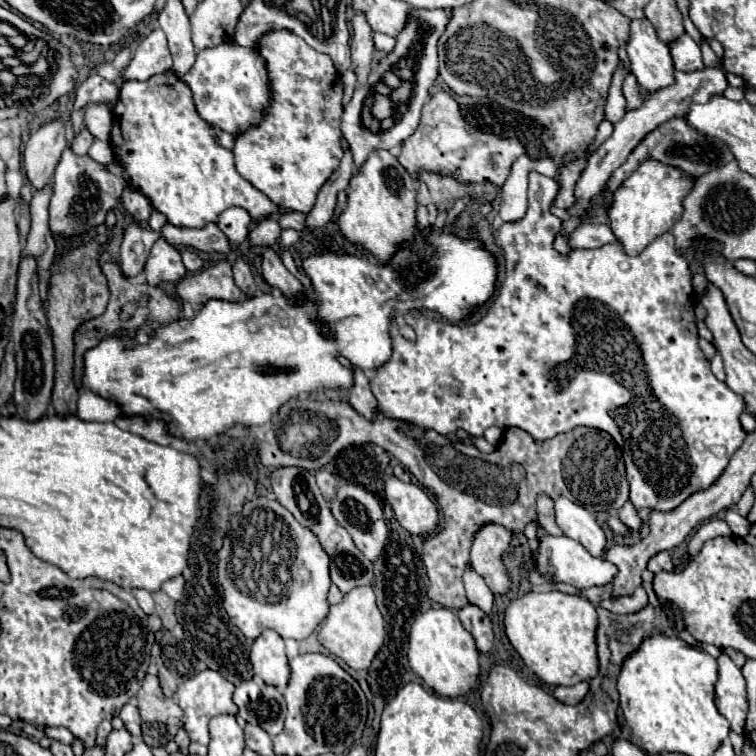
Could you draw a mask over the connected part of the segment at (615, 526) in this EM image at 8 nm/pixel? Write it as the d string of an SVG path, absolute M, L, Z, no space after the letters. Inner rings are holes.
M611 514L609 518L607 518L607 526L615 532L615 534L621 534L621 536L627 536L627 534L631 534L631 530L619 520L619 516L617 514Z

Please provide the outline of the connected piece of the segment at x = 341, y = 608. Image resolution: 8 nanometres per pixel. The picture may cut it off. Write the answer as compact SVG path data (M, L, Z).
M357 586L349 590L339 604L331 606L329 616L321 622L319 630L319 642L353 670L363 670L371 666L375 654L383 644L383 638L383 616L375 604L375 594L371 586Z

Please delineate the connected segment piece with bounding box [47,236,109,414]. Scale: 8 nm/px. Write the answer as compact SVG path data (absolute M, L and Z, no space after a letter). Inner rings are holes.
M97 236L91 244L85 244L77 250L63 252L61 264L53 270L51 288L49 288L49 306L47 306L47 320L53 332L53 346L55 346L55 388L53 388L53 406L57 414L75 414L75 404L79 398L75 380L73 380L73 332L85 320L93 320L93 316L101 316L105 312L109 290L107 280L97 264L97 246L105 242L105 236Z

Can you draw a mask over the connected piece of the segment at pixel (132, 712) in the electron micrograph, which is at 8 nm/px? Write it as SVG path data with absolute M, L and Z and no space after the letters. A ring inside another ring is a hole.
M129 702L121 708L121 714L119 718L123 720L125 728L133 734L133 736L141 736L141 716L139 716L139 710L135 706L135 702Z

